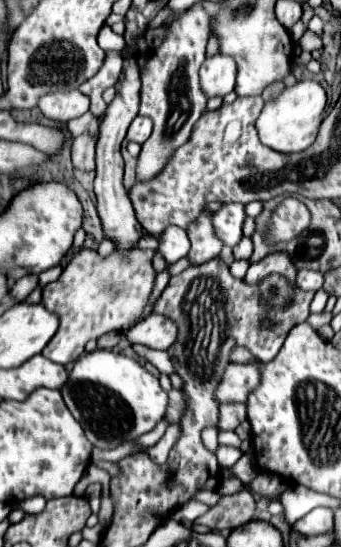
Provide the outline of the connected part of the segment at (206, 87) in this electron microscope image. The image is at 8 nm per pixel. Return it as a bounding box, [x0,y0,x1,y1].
[199,54,237,98]

